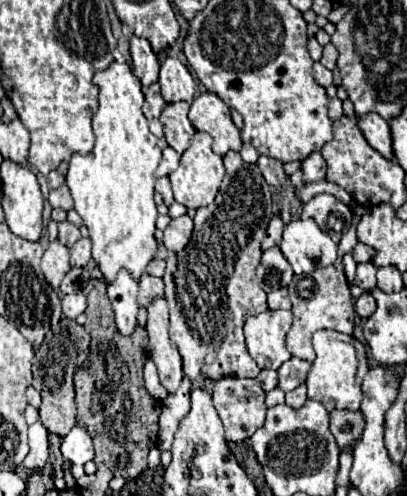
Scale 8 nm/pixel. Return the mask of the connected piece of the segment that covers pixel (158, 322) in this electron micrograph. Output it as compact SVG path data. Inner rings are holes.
M155 298L153 304L147 308L147 312L149 312L147 320L149 358L155 362L159 370L161 384L169 390L169 394L175 394L175 390L183 380L183 370L179 352L169 340L169 310L165 298Z

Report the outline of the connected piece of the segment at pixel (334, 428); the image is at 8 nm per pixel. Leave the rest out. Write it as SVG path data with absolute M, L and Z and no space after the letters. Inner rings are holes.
M331 410L329 412L329 430L337 440L341 452L353 450L361 432L363 432L363 414L359 410Z

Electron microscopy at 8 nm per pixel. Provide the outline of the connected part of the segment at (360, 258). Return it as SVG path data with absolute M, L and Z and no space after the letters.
M359 242L359 244L355 246L355 250L353 250L351 256L353 256L353 260L359 264L359 262L371 262L371 260L375 258L375 254L377 254L377 252L375 252L371 246Z

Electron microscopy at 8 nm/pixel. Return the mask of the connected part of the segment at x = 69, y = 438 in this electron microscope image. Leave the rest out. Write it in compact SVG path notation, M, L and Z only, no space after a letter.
M75 426L61 440L61 454L73 466L85 466L85 462L93 460L93 442L91 442L89 434L81 426Z

